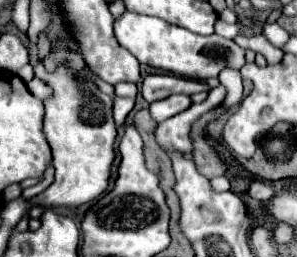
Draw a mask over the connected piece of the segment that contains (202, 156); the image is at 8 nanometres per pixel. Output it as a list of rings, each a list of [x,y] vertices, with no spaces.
[[[217,107],[209,113],[205,113],[201,119],[197,119],[191,127],[191,141],[193,141],[193,151],[191,151],[191,159],[197,167],[197,171],[201,175],[205,175],[207,179],[213,179],[217,175],[223,175],[225,173],[225,165],[219,161],[217,153],[207,145],[205,141],[205,135],[203,135],[203,127],[211,121],[211,119],[217,119],[225,113],[227,109],[223,107]]]

